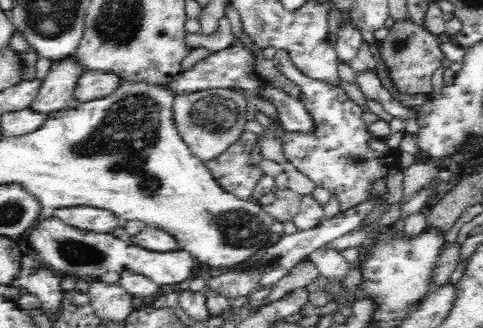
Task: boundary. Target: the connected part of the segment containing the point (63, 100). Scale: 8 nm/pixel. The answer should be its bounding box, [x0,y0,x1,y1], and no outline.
[28,57,81,116]

